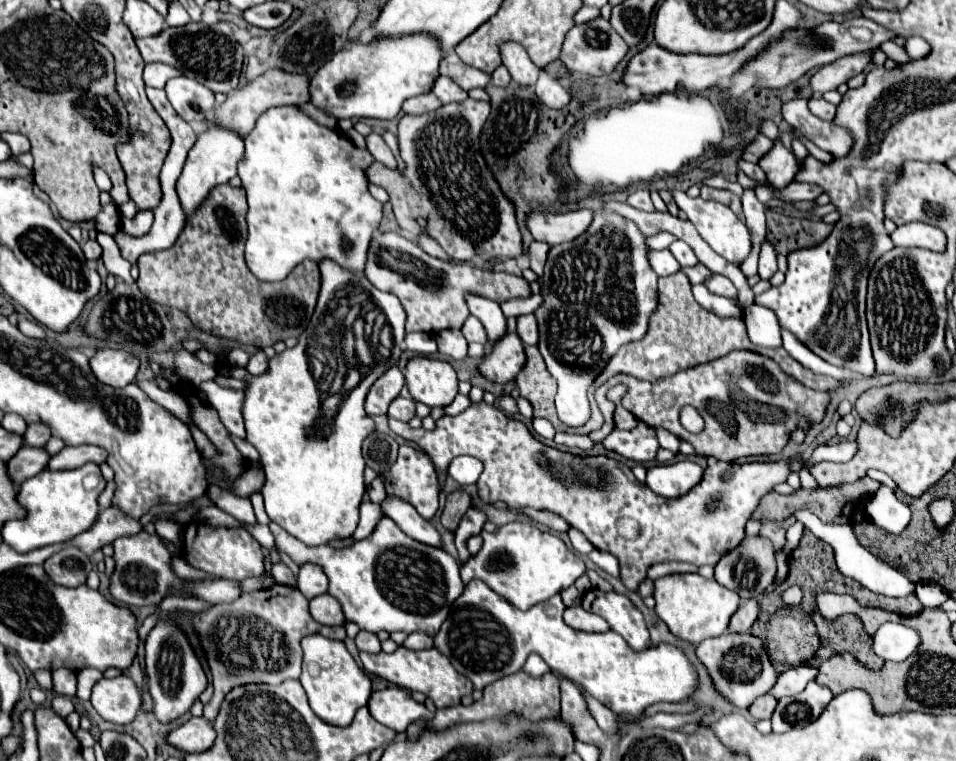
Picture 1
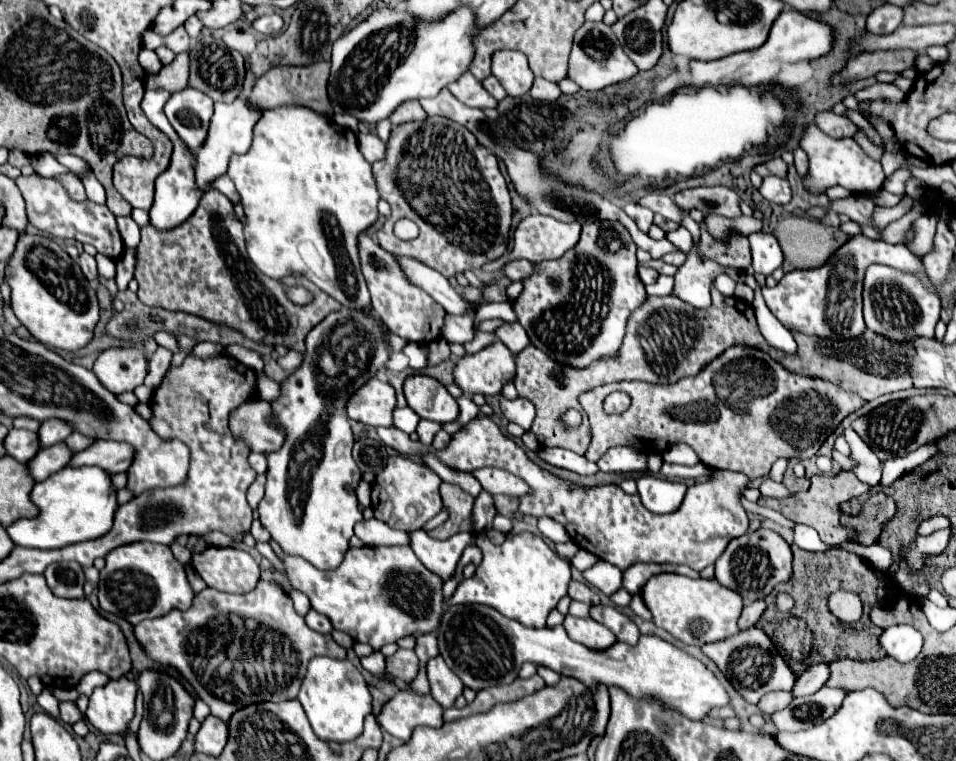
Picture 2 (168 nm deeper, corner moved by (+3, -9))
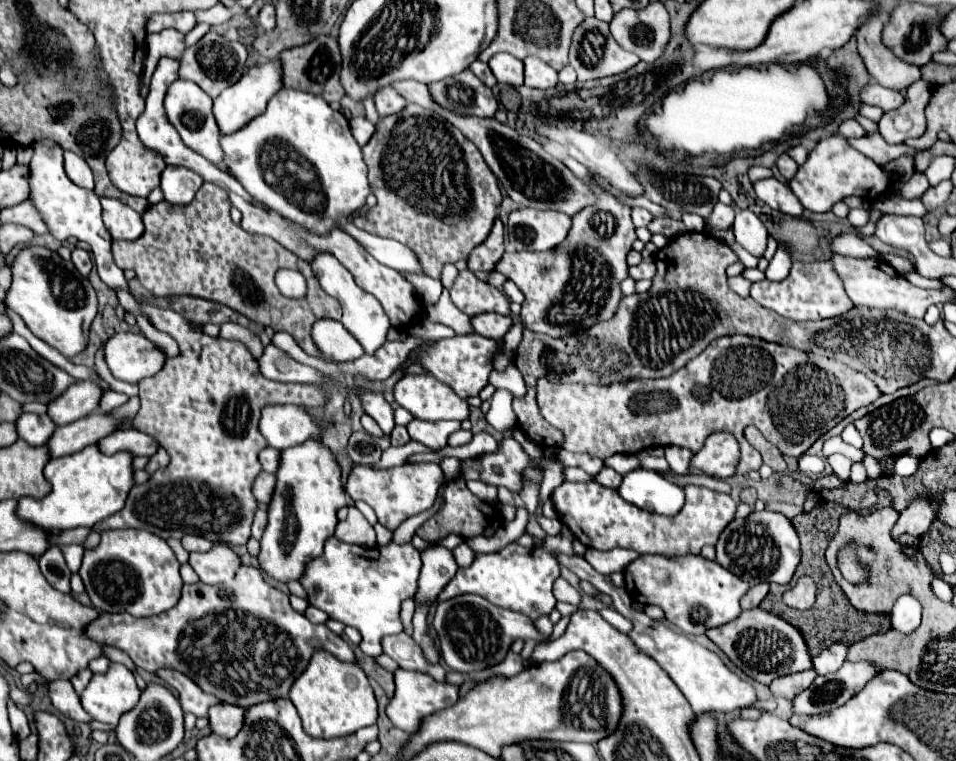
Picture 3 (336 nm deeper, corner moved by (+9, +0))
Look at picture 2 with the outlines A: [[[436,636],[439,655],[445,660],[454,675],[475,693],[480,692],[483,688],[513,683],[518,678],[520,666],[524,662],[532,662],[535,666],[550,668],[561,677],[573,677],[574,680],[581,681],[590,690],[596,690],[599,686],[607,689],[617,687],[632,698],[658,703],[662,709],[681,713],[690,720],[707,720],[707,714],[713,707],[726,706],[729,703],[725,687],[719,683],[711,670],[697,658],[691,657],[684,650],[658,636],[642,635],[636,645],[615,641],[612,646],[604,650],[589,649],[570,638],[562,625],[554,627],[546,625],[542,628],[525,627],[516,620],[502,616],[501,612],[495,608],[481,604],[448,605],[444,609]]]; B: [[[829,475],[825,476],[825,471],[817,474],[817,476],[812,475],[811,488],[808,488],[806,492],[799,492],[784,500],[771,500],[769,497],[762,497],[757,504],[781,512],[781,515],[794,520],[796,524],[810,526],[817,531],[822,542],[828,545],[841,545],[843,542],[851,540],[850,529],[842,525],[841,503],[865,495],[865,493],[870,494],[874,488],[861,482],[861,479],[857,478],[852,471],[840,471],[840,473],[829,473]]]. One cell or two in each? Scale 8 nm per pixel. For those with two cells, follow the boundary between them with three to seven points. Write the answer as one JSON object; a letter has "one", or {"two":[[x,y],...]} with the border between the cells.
{"A":"one","B":"one"}

